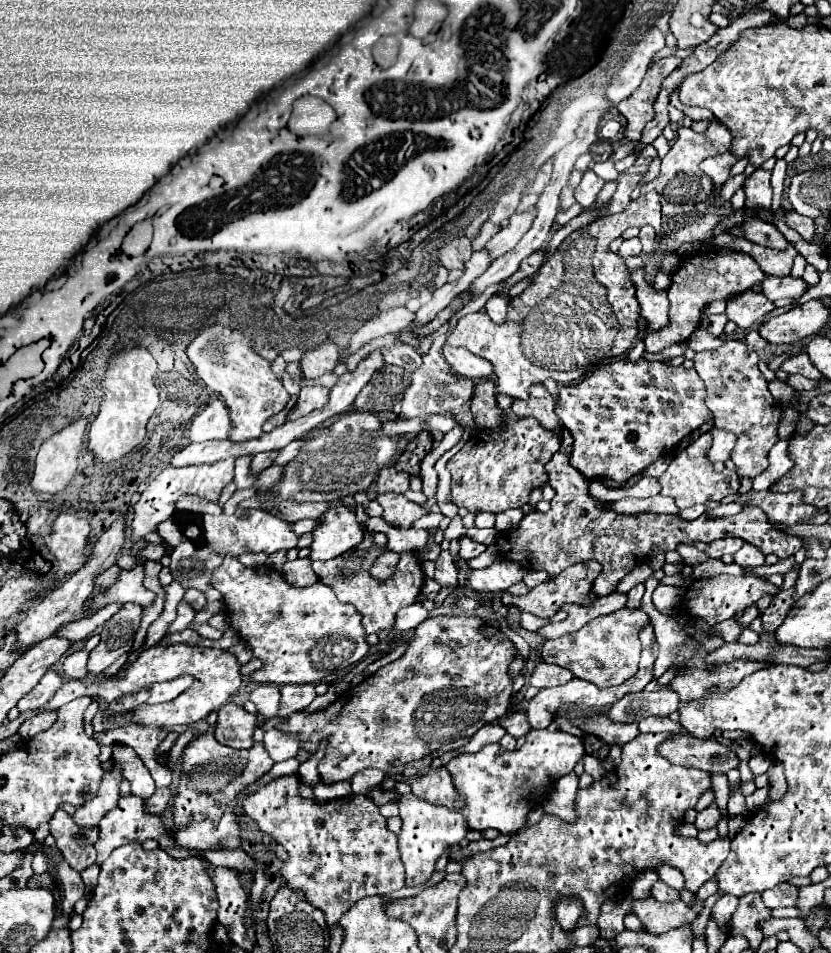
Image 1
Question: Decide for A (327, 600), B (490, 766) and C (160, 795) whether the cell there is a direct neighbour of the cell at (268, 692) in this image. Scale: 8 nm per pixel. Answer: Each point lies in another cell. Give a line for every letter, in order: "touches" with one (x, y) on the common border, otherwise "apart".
A: touches (270, 683)
B: apart
C: apart

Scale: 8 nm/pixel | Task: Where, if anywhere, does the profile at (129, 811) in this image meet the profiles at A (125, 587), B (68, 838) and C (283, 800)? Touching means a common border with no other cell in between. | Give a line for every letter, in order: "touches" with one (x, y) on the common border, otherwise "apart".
A: apart
B: touches (94, 844)
C: apart

